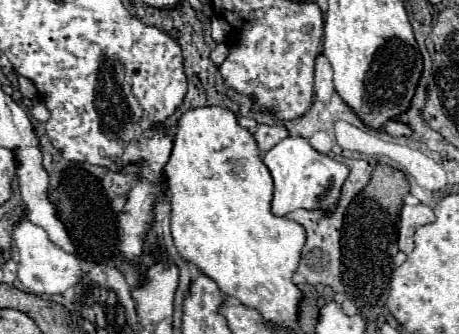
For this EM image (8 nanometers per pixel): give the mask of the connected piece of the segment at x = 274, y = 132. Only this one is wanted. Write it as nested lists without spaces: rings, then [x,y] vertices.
[[[275,124],[275,126],[259,126],[259,130],[253,134],[257,144],[259,144],[259,150],[265,154],[269,152],[275,144],[279,144],[283,138],[289,136],[289,130],[281,124]]]

